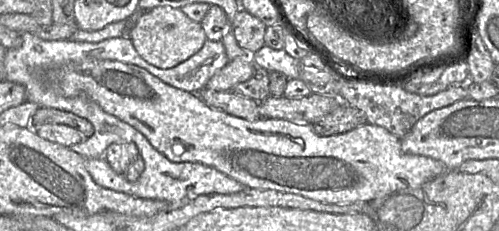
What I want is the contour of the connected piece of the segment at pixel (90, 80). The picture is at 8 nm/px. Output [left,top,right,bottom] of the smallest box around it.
[53,59,449,203]

